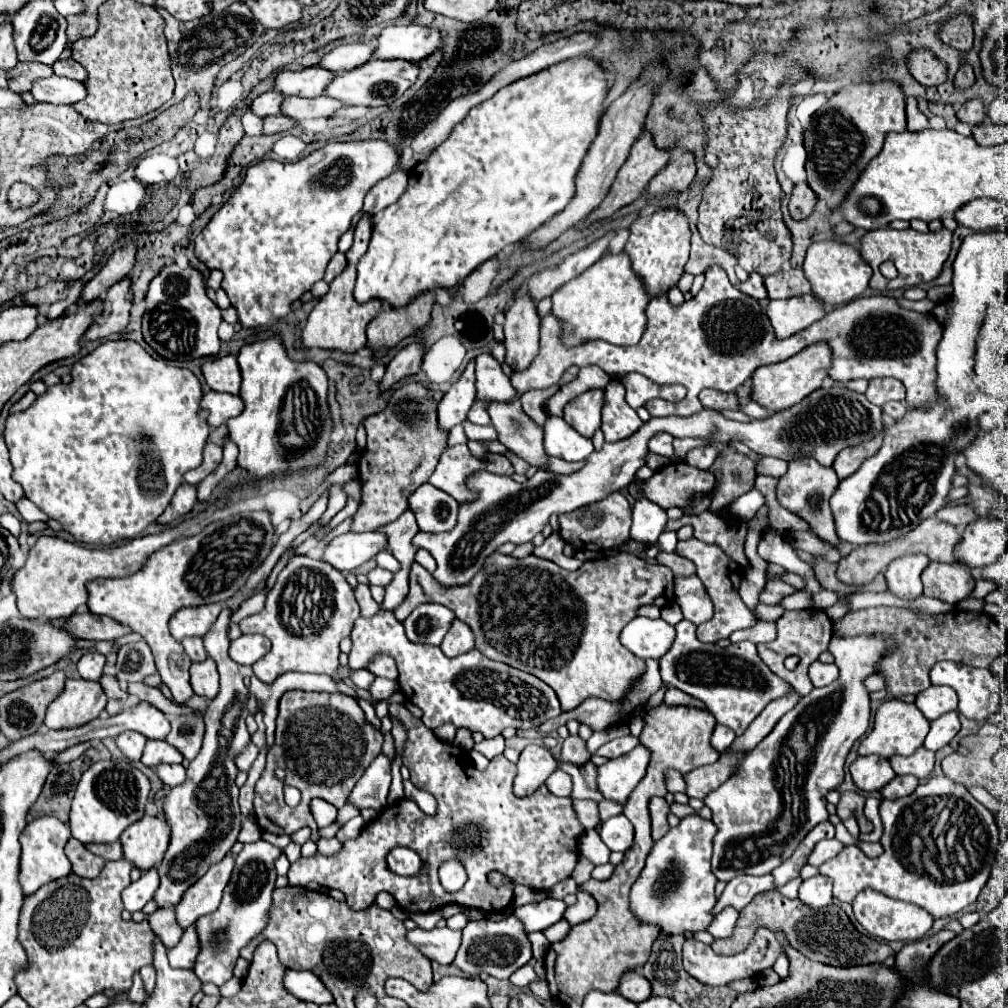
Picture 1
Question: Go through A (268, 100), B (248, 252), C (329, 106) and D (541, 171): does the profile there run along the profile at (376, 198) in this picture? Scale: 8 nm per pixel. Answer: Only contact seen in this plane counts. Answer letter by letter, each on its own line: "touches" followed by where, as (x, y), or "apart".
A: apart
B: touches (370, 190)
C: apart
D: touches (399, 197)

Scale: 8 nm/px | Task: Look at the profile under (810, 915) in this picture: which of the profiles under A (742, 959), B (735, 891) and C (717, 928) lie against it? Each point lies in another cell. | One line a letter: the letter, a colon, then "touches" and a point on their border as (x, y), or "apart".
A: touches (746, 946)
B: touches (755, 897)
C: touches (732, 932)

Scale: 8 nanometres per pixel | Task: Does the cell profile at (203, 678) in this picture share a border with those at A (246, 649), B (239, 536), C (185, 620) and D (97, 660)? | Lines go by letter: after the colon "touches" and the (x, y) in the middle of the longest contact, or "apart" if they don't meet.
A: apart
B: touches (189, 679)
C: apart
D: apart

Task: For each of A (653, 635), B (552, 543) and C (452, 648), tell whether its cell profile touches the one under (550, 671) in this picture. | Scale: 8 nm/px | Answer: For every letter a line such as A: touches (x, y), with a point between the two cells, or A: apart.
A: touches (624, 645)
B: touches (556, 563)
C: touches (469, 628)

